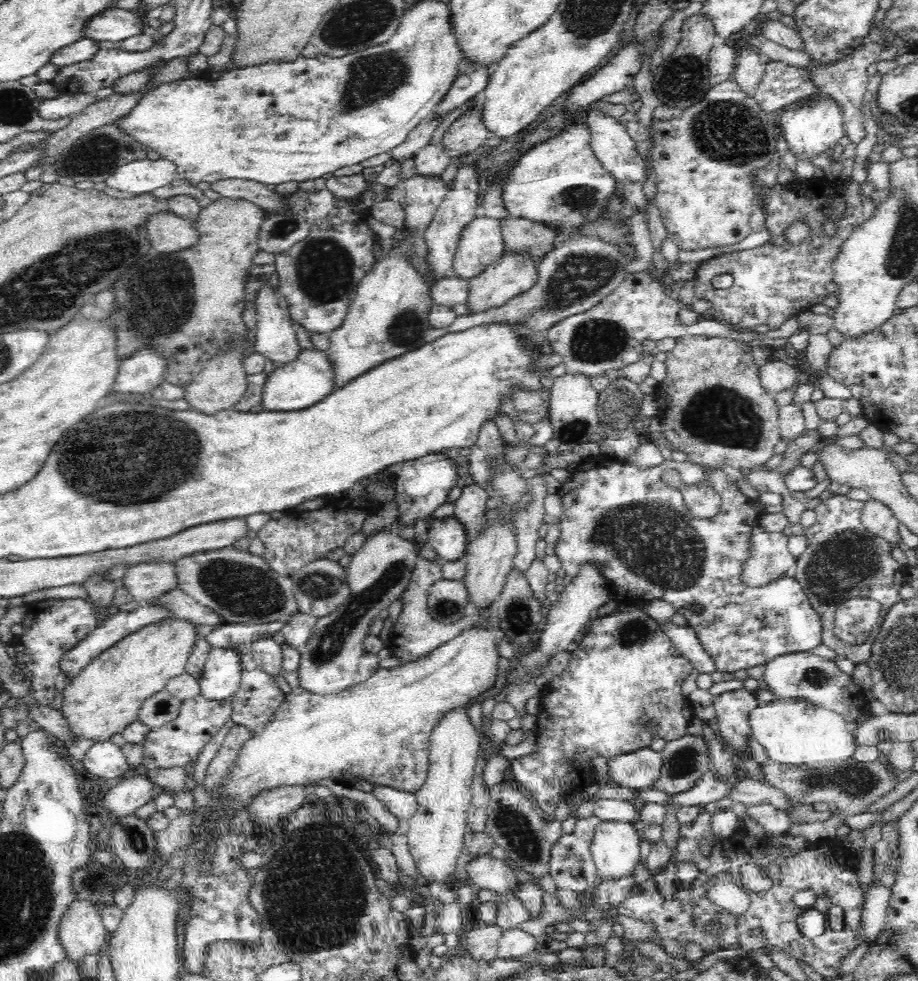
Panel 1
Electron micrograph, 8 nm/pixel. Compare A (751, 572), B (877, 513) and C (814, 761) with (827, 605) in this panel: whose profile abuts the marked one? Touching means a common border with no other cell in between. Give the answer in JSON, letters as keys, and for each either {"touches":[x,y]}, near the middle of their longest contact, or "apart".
{"A":{"touches":[795,566]},"B":{"touches":[869,533]},"C":"apart"}

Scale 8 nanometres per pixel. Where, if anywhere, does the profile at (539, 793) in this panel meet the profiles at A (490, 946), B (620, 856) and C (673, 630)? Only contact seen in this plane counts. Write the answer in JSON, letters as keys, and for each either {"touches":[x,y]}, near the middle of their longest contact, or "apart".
{"A":"apart","B":"apart","C":{"touches":[675,647]}}

